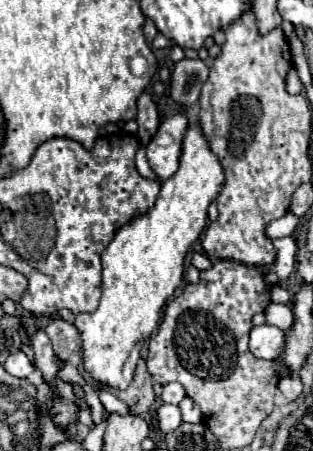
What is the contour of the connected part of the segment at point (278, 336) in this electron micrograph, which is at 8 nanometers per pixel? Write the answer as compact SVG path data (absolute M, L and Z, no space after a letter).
M274 325L254 327L250 331L250 351L260 359L278 359L286 333Z

